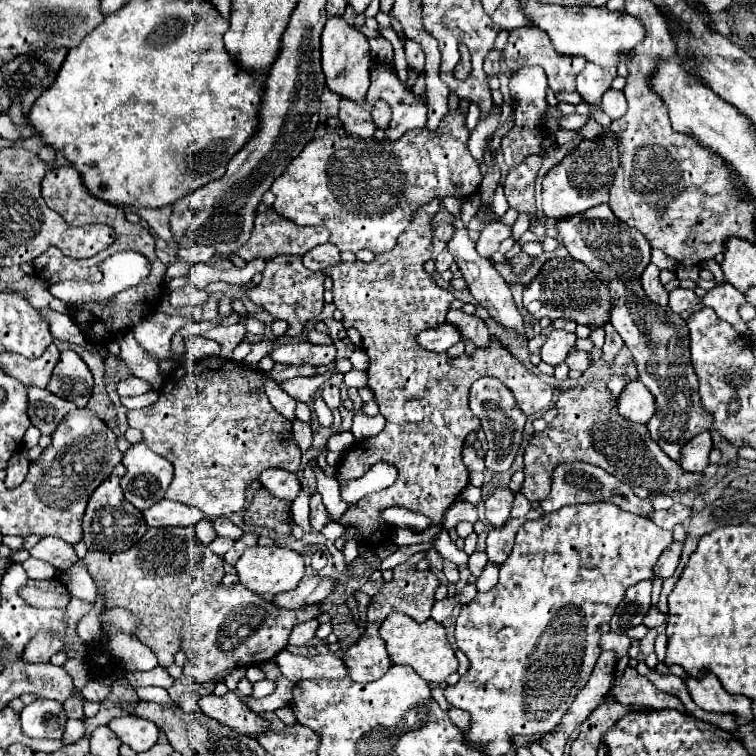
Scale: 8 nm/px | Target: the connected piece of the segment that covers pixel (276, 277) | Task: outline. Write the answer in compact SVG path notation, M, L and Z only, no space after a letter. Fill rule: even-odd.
M278 255L272 261L268 261L262 271L262 280L254 289L246 291L248 299L272 313L276 319L284 319L288 323L286 335L300 335L302 329L310 319L314 319L322 307L322 295L324 295L324 275L320 271L310 271L302 265L300 255Z

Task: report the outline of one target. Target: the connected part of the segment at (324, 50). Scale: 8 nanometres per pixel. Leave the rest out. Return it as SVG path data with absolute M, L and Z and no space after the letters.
M332 17L326 21L326 27L322 31L320 53L322 53L322 73L326 77L326 87L332 93L338 93L338 97L342 99L362 103L370 87L370 67L372 67L368 39L360 31L350 27L342 17Z

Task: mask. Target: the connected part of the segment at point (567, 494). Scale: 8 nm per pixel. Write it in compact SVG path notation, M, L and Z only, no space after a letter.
M582 461L562 463L562 465L558 465L554 469L554 473L552 473L552 491L550 491L550 495L544 501L540 501L540 507L546 513L552 513L552 511L558 511L564 505L592 503L592 501L608 501L608 503L618 505L624 511L630 511L630 513L636 513L636 515L644 515L644 517L652 517L654 515L654 509L652 509L648 499L638 499L632 493L632 489L628 485L620 483L614 475L606 473L604 469L600 469L596 465L588 465L588 463L582 463Z

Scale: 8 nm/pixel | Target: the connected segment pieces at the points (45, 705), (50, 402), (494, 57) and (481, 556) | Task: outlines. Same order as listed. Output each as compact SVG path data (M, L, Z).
M36 699L26 705L20 713L22 731L28 737L60 739L66 727L66 715L62 713L62 703L52 699Z
M26 387L28 391L28 417L32 425L36 425L42 435L52 435L56 425L64 419L64 415L74 409L72 401L66 401L62 397L56 397L54 393L48 393L46 389L38 387Z
M492 51L492 53L486 57L486 61L484 61L484 73L486 73L488 77L500 73L500 53L498 53L498 51Z
M478 549L478 551L474 551L472 555L470 555L470 559L468 559L468 569L472 571L472 575L480 575L482 573L482 569L484 569L484 565L488 563L488 557L486 557L486 551L482 551L482 549Z

